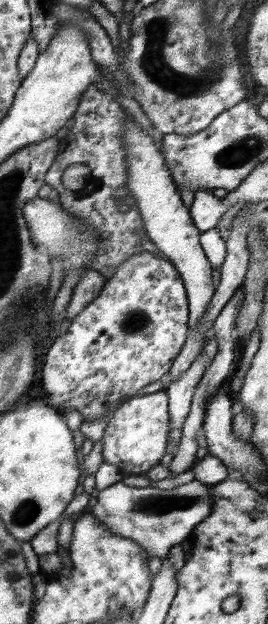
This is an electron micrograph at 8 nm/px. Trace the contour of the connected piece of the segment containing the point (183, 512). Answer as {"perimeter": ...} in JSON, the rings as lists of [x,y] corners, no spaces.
{"perimeter":[[[194,479],[180,487],[162,490],[150,486],[130,487],[120,480],[101,490],[96,505],[87,511],[96,515],[113,534],[133,539],[145,547],[149,555],[162,559],[169,554],[171,547],[186,540],[196,526],[212,513],[213,486]]]}

